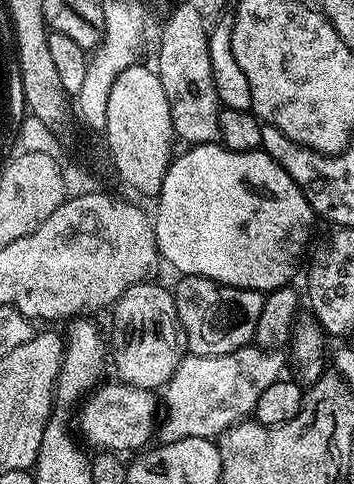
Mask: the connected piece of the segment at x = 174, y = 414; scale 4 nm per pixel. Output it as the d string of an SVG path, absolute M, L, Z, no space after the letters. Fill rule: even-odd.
M246 346L235 350L230 356L194 356L192 354L186 355L181 361L181 365L175 370L175 374L170 378L168 384L163 389L163 404L169 407L169 417L164 417L163 428L165 424L166 437L169 440L182 440L183 438L203 438L208 440L216 438L221 435L225 429L229 428L232 424L244 421L246 417L252 413L254 406L259 402L259 394L263 394L263 390L267 390L267 386L271 386L271 382L275 382L282 375L281 367L286 367L287 360L281 357L280 351L266 352L256 346Z

